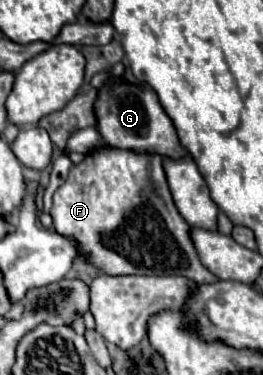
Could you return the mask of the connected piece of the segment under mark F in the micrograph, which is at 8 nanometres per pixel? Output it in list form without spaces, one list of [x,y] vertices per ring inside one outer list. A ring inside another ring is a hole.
[[[110,145],[94,149],[78,165],[70,167],[68,179],[56,189],[50,209],[54,229],[76,243],[78,257],[106,275],[182,275],[196,283],[212,283],[216,277],[200,263],[190,241],[190,225],[178,213],[158,153],[136,153]]]

